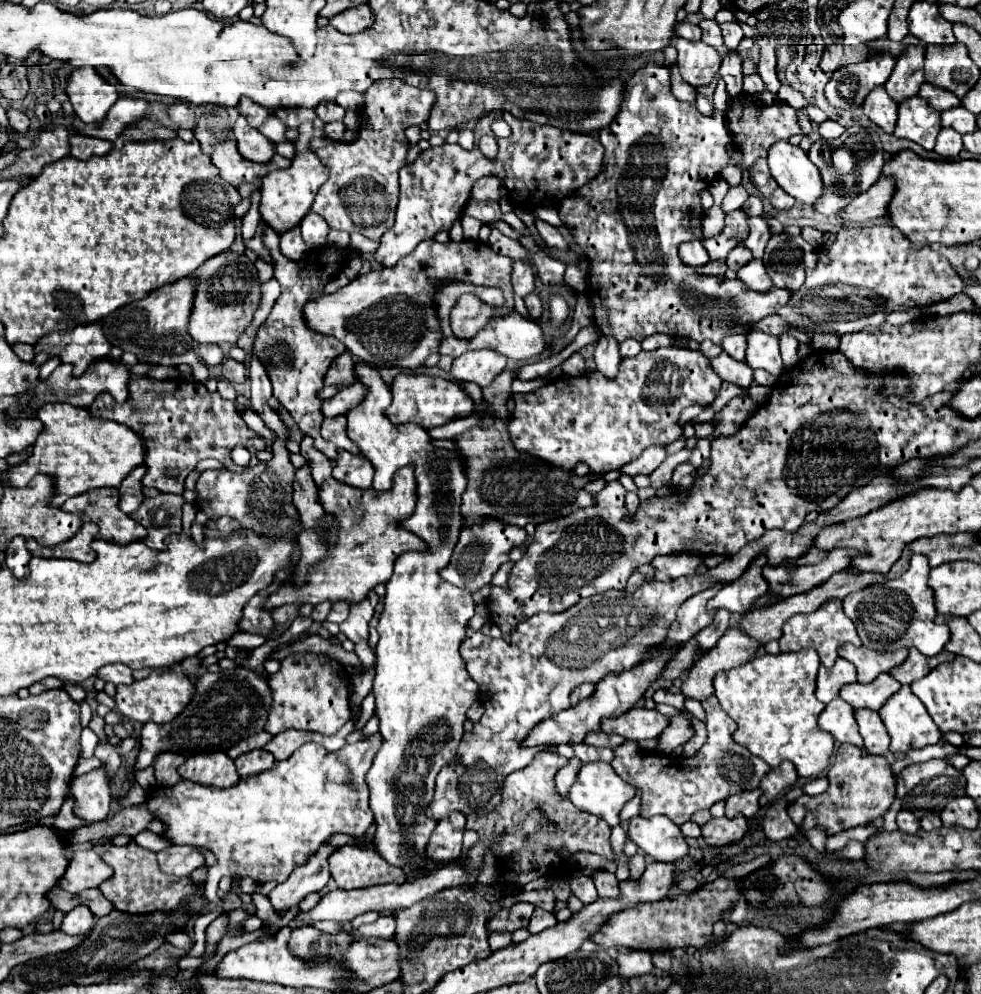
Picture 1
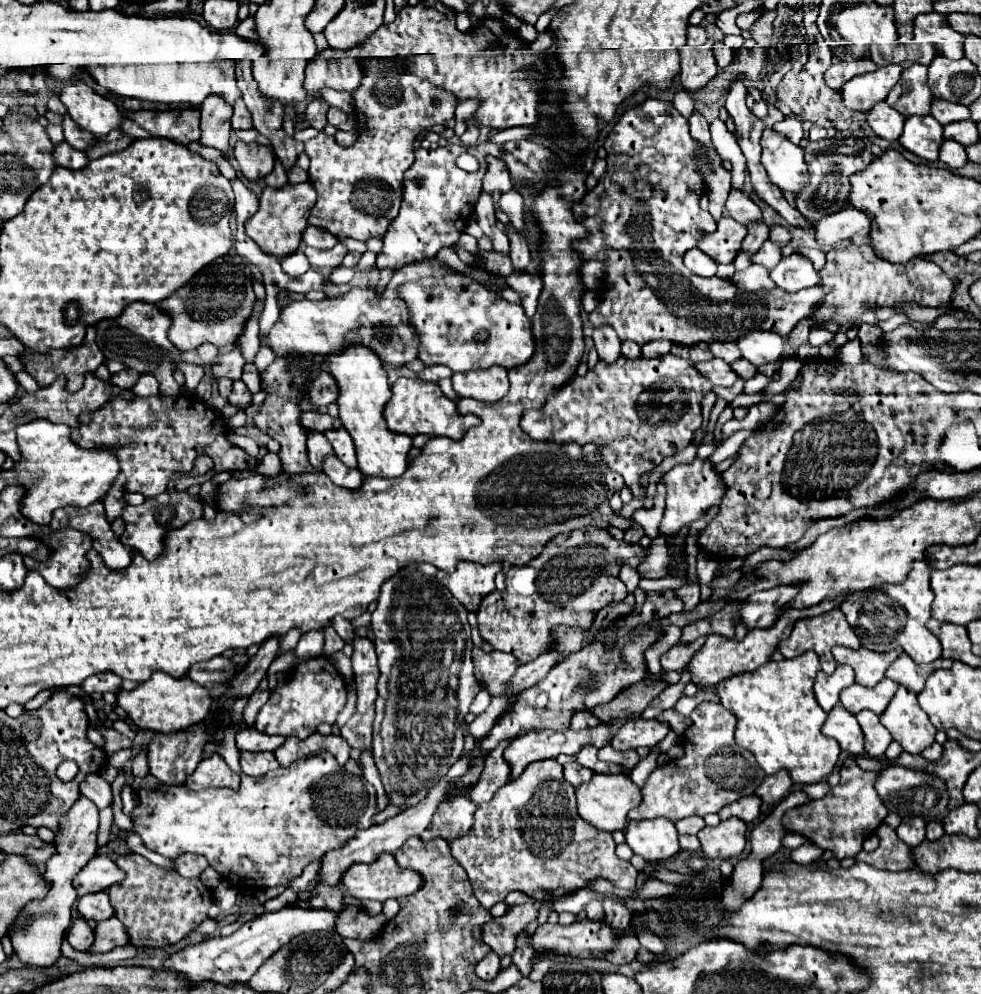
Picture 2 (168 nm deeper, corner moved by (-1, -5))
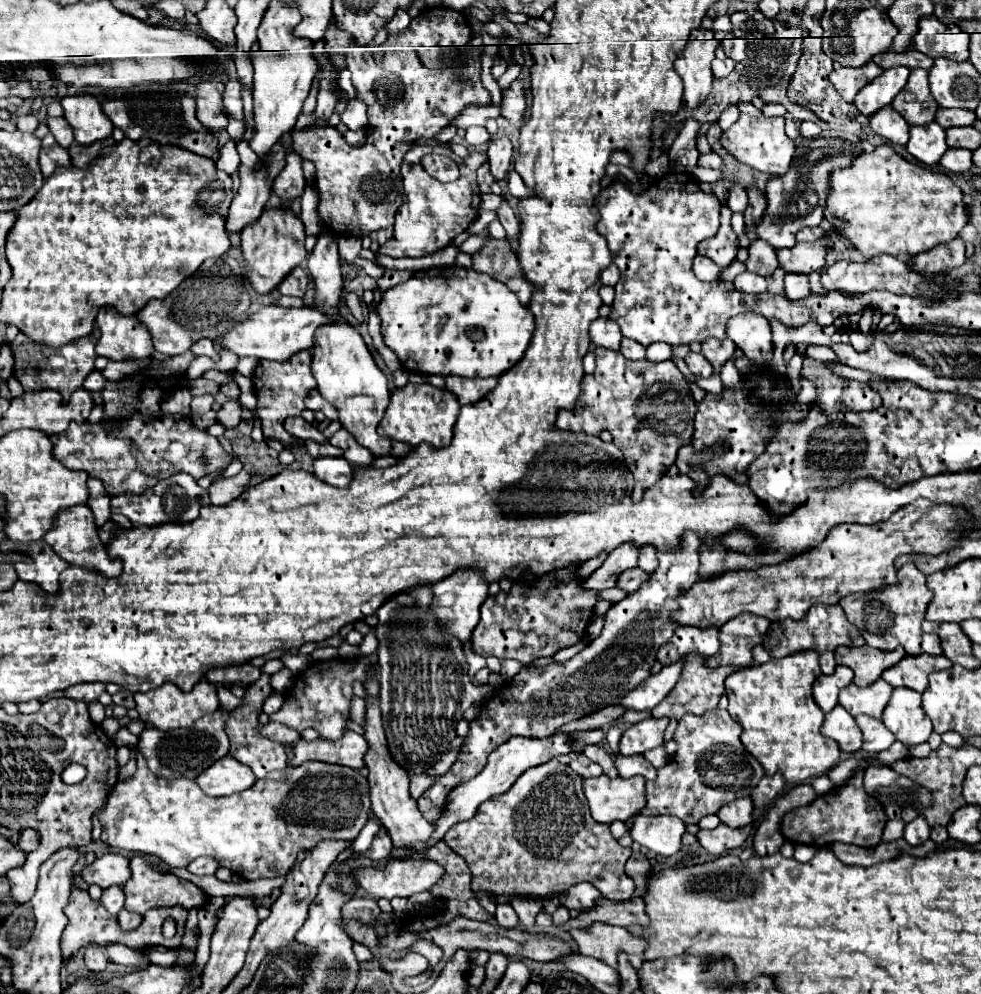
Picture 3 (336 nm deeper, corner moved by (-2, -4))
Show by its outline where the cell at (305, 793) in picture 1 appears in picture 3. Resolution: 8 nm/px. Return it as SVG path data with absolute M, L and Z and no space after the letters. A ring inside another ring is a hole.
M136 751L136 761L136 773L114 787L102 813L98 815L98 821L102 825L100 839L116 849L156 855L170 867L186 867L196 857L208 855L218 859L222 867L248 881L262 877L284 877L300 851L314 849L314 845L322 839L356 839L368 823L370 815L368 781L358 771L342 765L320 761L306 761L300 767L288 765L282 771L270 771L264 779L258 779L244 793L236 793L230 797L210 797L198 787L196 781L166 781L162 777L156 777L154 773L150 773L140 751Z

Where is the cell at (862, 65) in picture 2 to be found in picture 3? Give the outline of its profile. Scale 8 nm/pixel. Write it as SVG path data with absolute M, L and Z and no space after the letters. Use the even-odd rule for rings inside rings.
M866 63L858 69L852 69L852 67L836 67L832 73L830 73L830 81L832 85L836 87L836 91L848 101L848 103L854 103L854 97L856 93L868 85L870 81L874 81L874 77L878 77L882 73L882 69L876 65L876 63Z

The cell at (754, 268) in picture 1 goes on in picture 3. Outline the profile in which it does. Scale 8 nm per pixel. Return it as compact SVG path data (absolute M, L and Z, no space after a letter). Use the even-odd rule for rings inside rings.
M744 271L742 275L738 275L734 279L734 287L740 293L764 293L766 291L766 279L764 277L758 277L756 273Z

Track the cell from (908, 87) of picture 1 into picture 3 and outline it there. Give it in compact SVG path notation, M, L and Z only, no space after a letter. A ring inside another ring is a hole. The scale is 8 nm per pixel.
M914 69L902 93L892 101L892 107L906 119L908 125L928 125L934 121L938 103L928 87L928 71Z

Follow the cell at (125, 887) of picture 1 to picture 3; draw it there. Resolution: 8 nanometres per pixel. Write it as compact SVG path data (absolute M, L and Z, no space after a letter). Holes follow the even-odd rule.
M134 857L130 861L130 867L132 867L132 877L122 887L124 893L126 893L124 909L128 909L128 911L144 915L148 909L166 907L166 905L182 905L186 911L190 911L190 909L202 907L206 903L204 891L198 889L192 881L180 879L180 877L176 877L172 873L164 873L164 871L160 871L160 867L154 867L144 857Z

